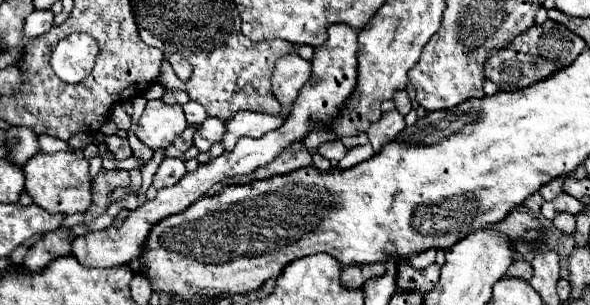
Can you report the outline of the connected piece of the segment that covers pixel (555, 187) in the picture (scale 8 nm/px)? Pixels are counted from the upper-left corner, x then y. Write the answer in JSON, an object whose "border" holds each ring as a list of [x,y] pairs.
{"border":[[[556,177],[556,179],[552,179],[550,183],[546,183],[544,187],[540,187],[542,197],[546,197],[546,201],[552,201],[552,199],[556,199],[558,195],[562,195],[562,193],[564,193],[562,187],[564,187],[566,179],[568,179],[568,177]]]}

